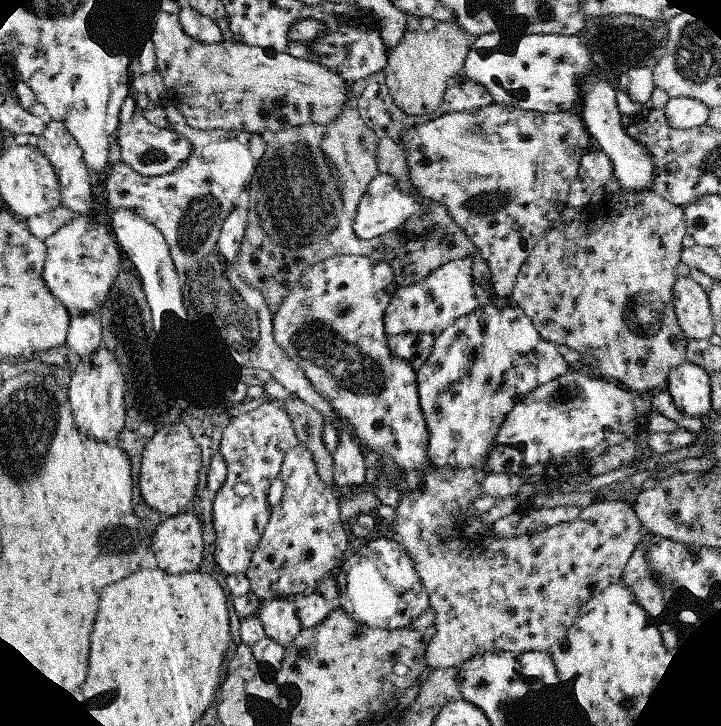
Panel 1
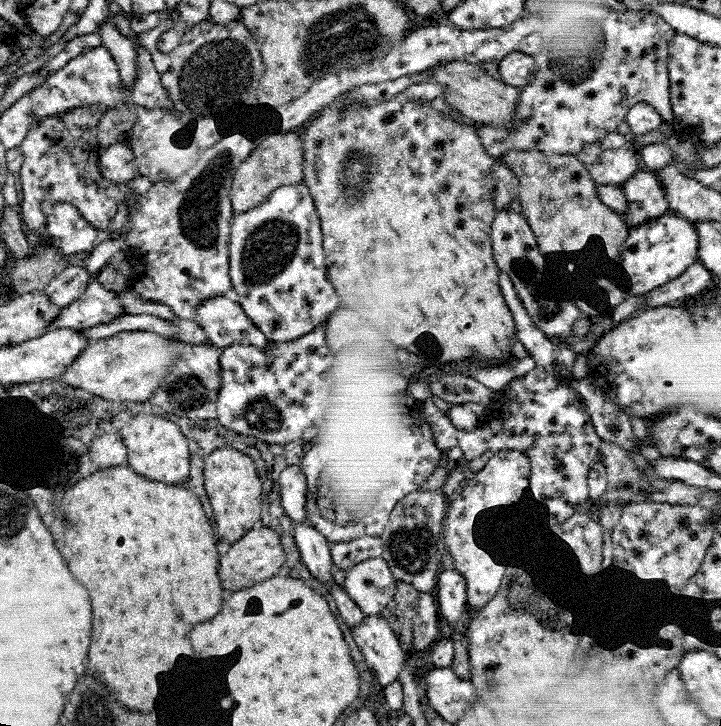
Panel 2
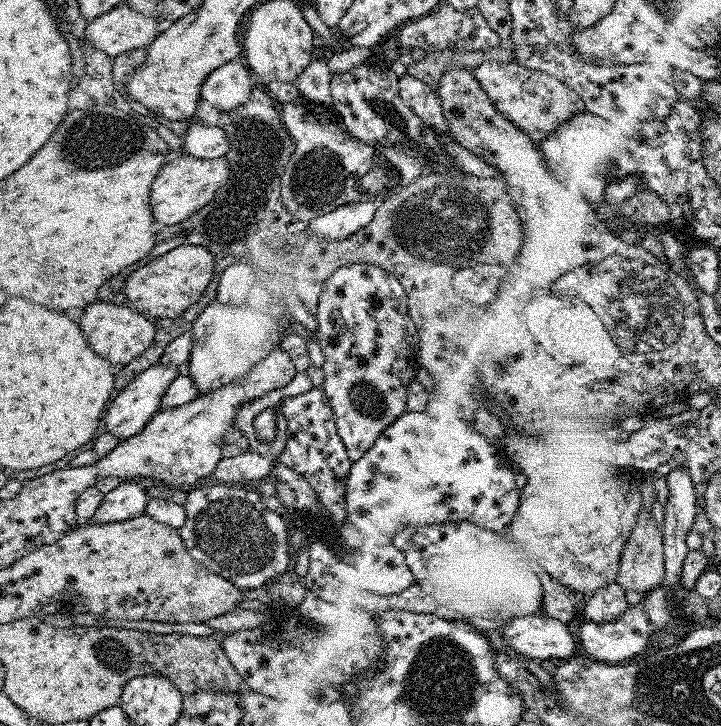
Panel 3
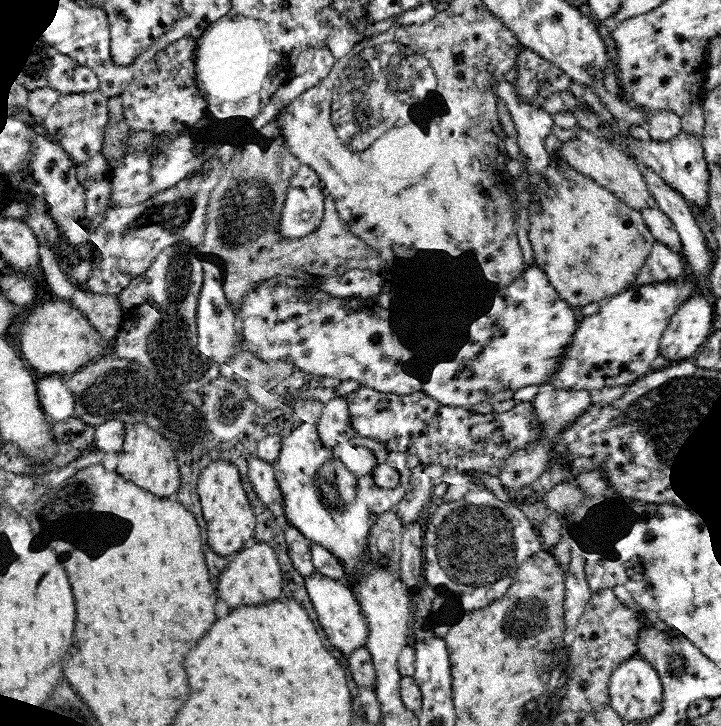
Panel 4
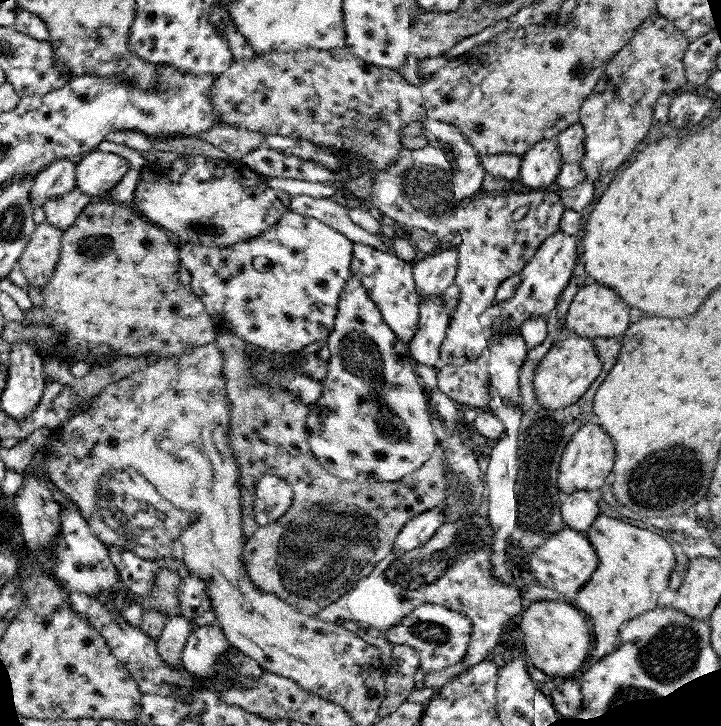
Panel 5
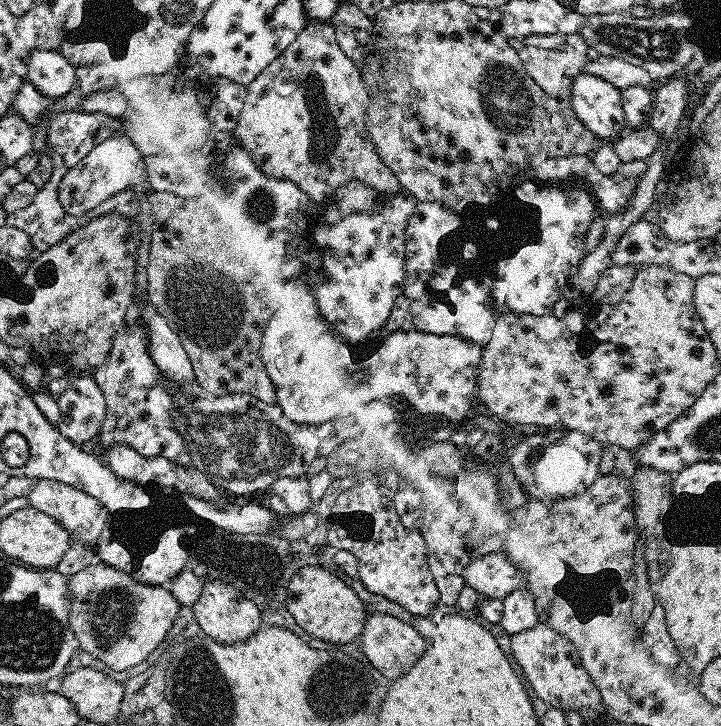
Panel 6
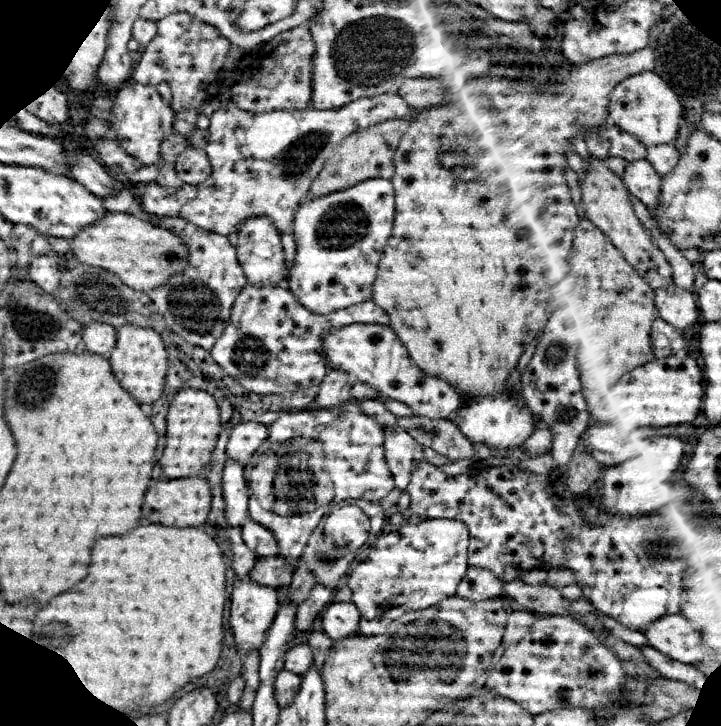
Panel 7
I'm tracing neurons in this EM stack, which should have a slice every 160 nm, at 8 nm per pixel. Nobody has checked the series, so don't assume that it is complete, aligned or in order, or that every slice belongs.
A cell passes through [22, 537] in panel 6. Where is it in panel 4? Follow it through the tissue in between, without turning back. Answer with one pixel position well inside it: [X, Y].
[56, 338]

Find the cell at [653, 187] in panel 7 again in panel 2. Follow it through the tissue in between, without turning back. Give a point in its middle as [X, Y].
[519, 69]

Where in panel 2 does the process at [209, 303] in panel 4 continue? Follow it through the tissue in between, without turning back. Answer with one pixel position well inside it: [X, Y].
[282, 394]

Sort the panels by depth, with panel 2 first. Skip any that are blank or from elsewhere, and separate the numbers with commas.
2, 7, 4, 3, 5, 1, 6

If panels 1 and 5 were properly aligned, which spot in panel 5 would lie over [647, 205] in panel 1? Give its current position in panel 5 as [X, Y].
[26, 351]

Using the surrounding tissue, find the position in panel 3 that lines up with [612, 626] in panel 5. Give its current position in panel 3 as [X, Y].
[212, 25]

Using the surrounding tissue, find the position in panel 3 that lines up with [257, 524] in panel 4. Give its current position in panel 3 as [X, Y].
[178, 313]

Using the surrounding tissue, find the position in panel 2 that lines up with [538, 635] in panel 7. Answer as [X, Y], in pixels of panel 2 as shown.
[636, 517]

